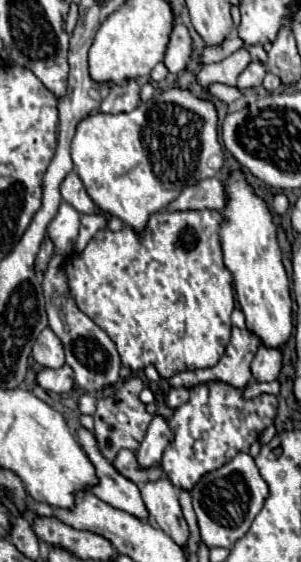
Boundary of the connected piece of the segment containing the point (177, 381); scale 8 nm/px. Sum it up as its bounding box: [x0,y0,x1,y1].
[168,327,260,389]

